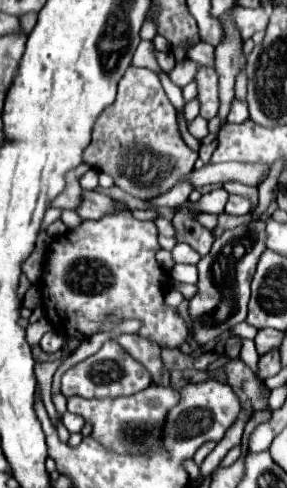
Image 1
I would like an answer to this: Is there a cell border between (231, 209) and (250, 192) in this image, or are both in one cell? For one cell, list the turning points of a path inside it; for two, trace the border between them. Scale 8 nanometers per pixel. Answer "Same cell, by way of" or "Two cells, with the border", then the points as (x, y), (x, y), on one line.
Two cells, with the border (231, 194), (241, 195), (246, 197), (246, 199), (250, 200), (251, 209), (249, 215)

